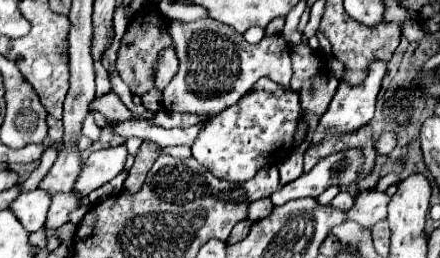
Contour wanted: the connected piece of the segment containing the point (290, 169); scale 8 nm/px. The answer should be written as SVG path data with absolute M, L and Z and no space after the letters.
M290 155L286 157L280 165L278 165L278 171L280 171L280 185L286 185L294 179L298 179L304 171L302 171L302 155Z

